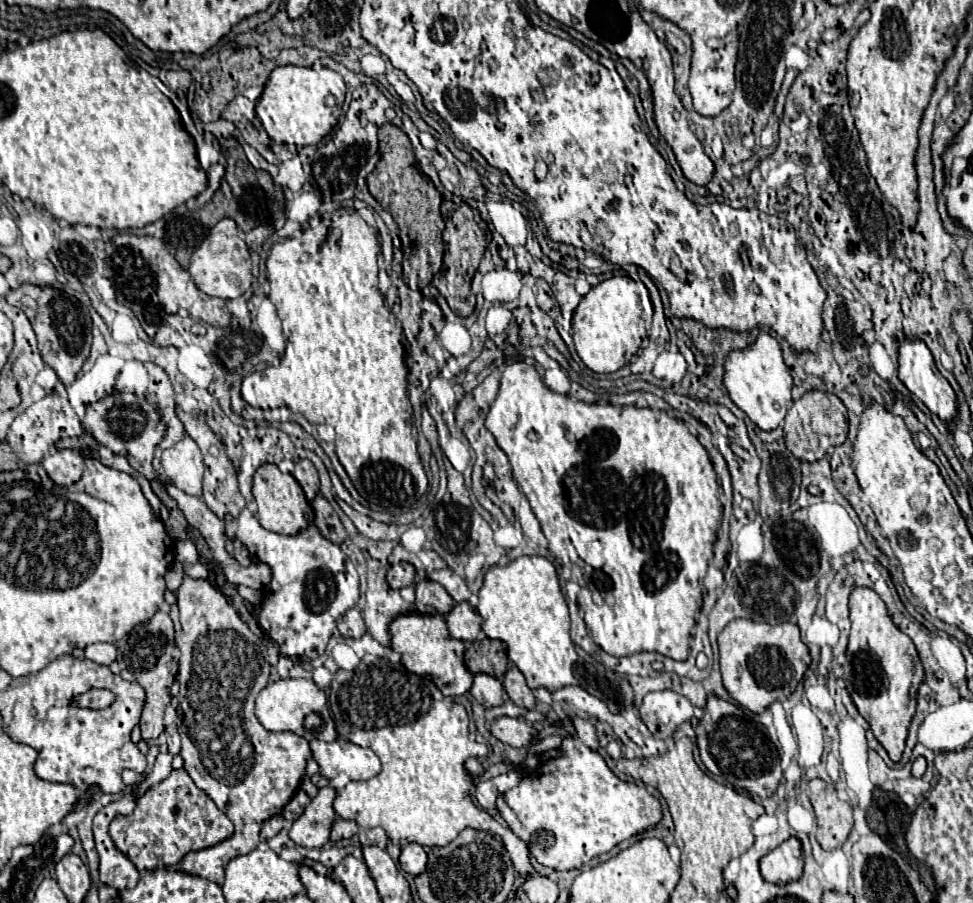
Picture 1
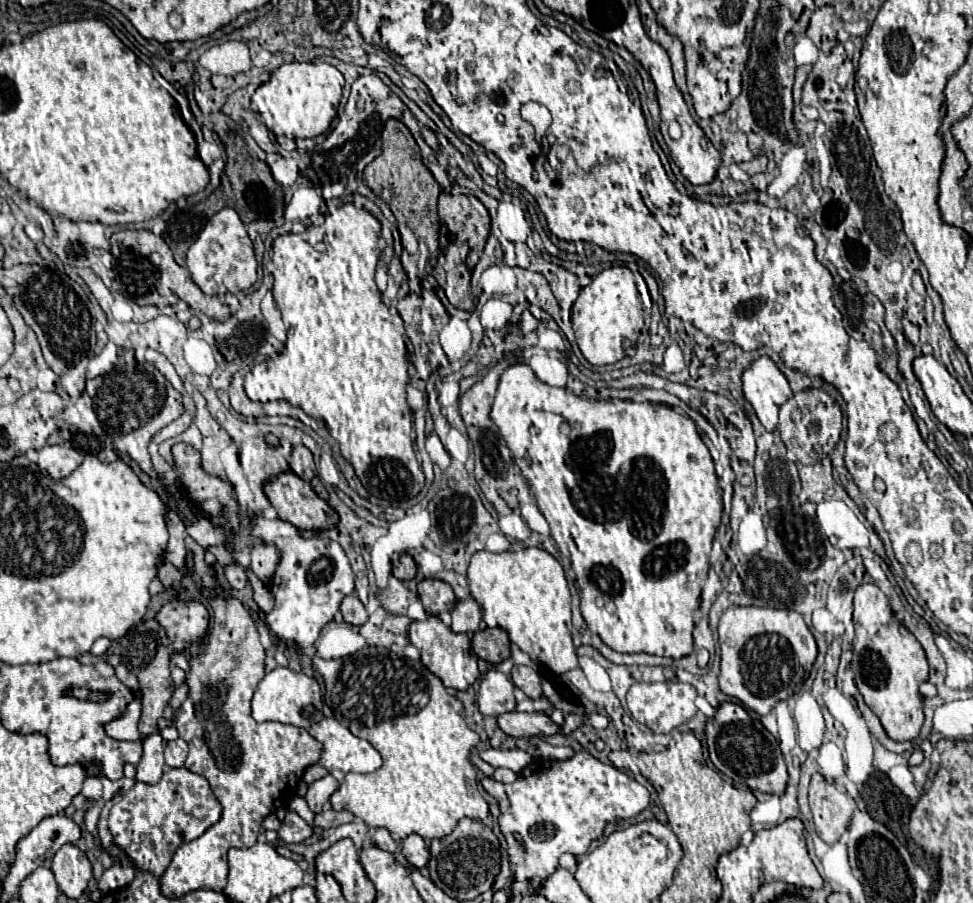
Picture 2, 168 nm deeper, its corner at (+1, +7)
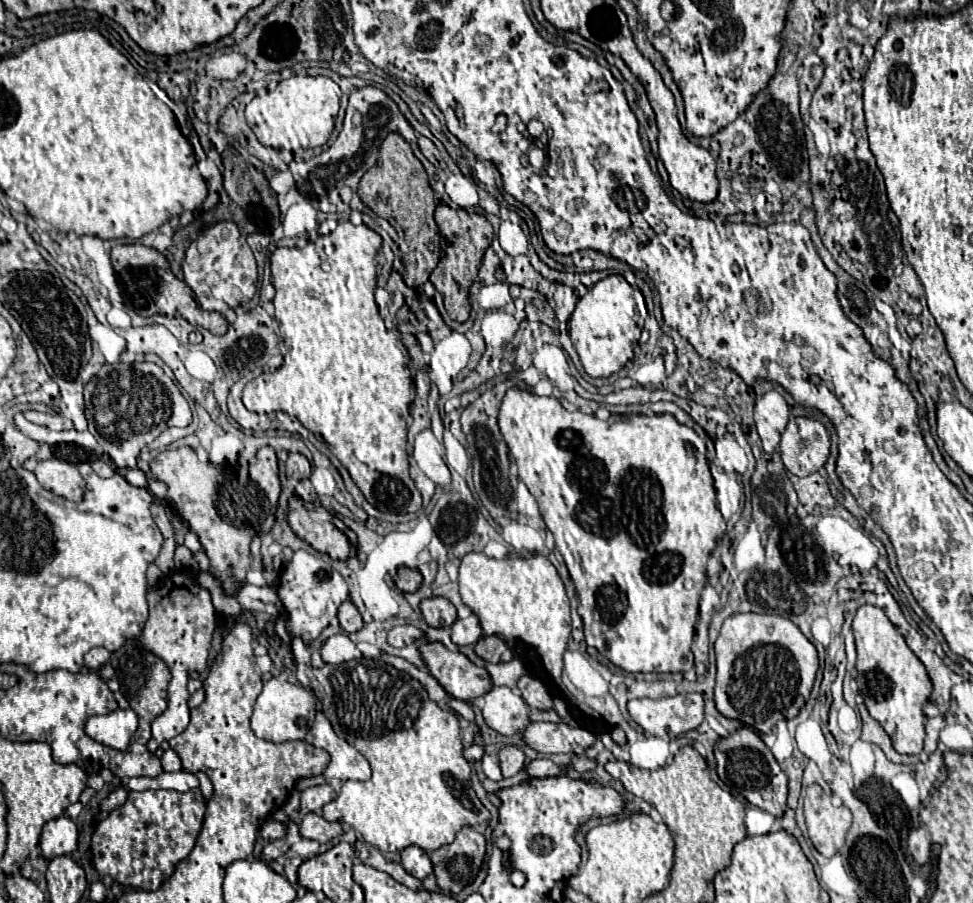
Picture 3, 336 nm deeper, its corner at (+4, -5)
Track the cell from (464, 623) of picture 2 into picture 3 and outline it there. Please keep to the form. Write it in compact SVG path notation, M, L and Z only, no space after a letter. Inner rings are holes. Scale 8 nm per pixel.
M470 614L464 620L456 620L452 624L452 642L456 646L466 646L466 644L476 644L478 638L482 636L482 628L480 628L480 620L476 614Z

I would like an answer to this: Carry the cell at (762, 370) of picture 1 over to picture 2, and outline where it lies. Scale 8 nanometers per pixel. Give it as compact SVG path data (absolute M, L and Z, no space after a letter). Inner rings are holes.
M769 356L757 358L751 368L743 372L743 392L769 432L777 428L779 408L793 396L787 378Z

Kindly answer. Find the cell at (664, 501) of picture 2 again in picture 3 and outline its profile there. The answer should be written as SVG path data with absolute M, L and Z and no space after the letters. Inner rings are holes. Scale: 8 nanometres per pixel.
M510 388L502 400L500 414L498 414L498 426L500 432L508 444L510 454L516 460L518 466L518 476L526 486L540 486L540 458L544 458L544 466L548 466L548 474L552 474L552 486L560 486L560 498L564 498L564 510L544 510L542 518L548 518L546 528L556 530L554 534L555 548L561 554L568 572L571 576L580 606L578 614L584 620L584 626L590 626L592 632L592 646L606 656L612 664L620 666L626 672L686 672L694 666L690 644L692 644L692 620L696 624L699 614L699 600L702 588L706 586L706 562L710 552L716 548L716 540L720 538L720 532L724 534L726 522L716 508L716 490L714 480L710 470L708 470L708 460L702 454L706 448L704 440L688 426L676 422L672 414L660 414L660 416L650 416L644 414L634 414L634 416L610 416L608 420L600 420L594 414L582 414L580 410L568 412L562 408L560 400L554 396L536 396L528 390L520 388Z

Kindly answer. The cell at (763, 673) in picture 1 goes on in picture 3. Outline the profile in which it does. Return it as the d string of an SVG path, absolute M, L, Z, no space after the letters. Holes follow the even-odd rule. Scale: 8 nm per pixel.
M734 614L724 620L714 650L718 664L714 700L718 712L726 718L736 718L744 726L768 734L778 720L794 718L808 700L814 676L818 672L818 654L814 644L800 632L800 628L792 620L772 614Z

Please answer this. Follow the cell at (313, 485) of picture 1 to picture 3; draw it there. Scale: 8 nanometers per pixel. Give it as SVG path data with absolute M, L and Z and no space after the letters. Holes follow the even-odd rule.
M290 454L286 460L286 474L292 480L304 480L310 476L310 462L302 454Z

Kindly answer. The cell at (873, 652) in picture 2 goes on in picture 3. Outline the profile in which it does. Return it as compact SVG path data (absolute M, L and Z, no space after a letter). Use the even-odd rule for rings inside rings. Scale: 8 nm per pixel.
M864 604L858 608L852 622L856 638L856 682L858 692L874 720L886 730L892 746L900 754L920 754L924 742L924 712L922 706L932 692L932 682L924 670L924 664L908 650L904 636L888 620L882 608Z

